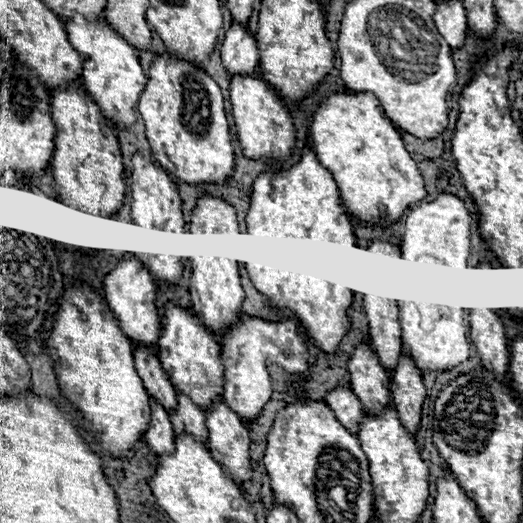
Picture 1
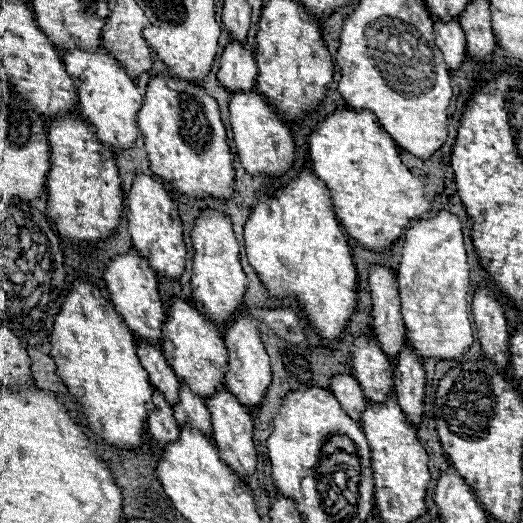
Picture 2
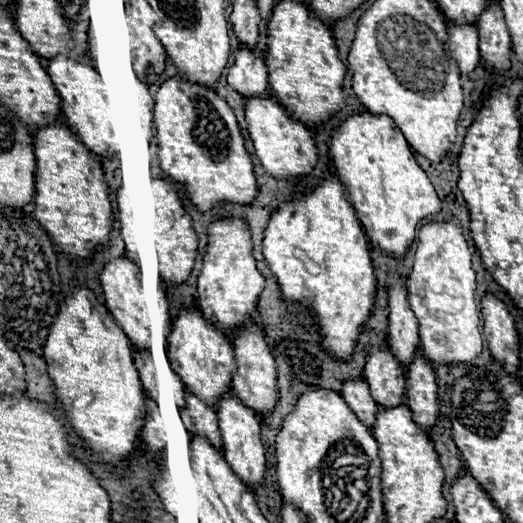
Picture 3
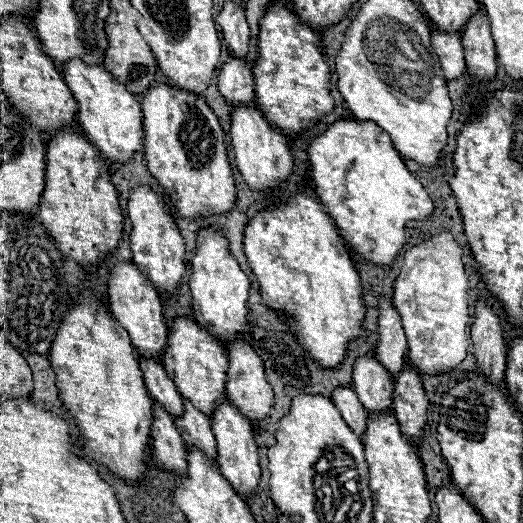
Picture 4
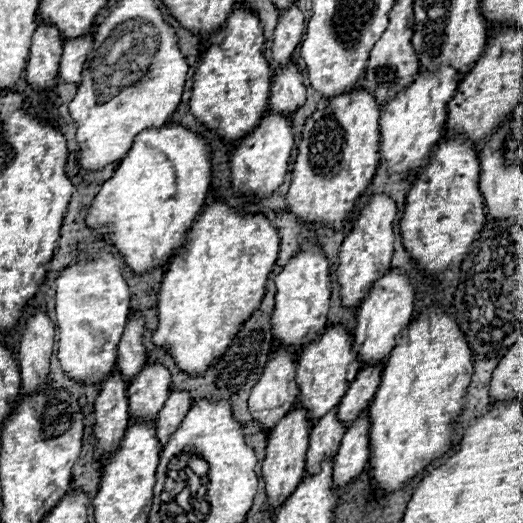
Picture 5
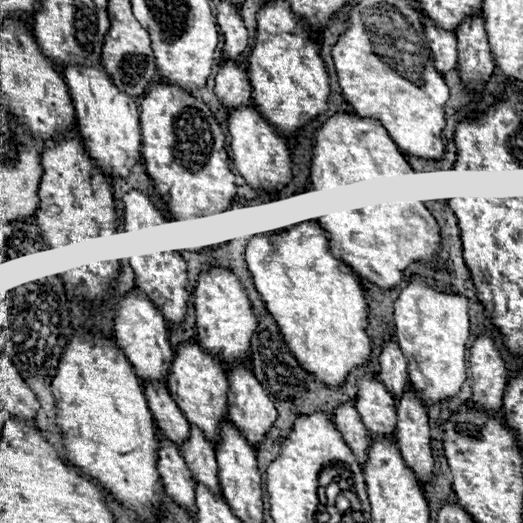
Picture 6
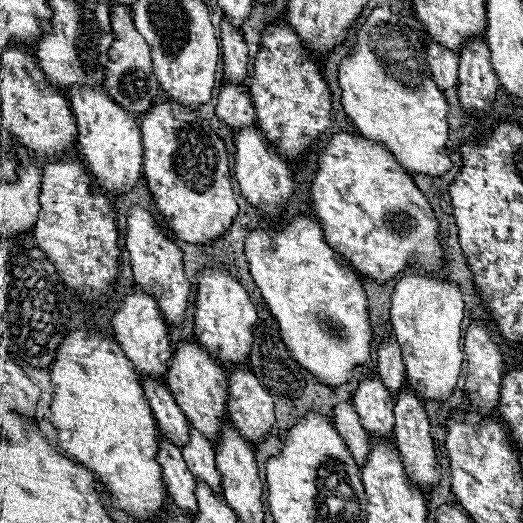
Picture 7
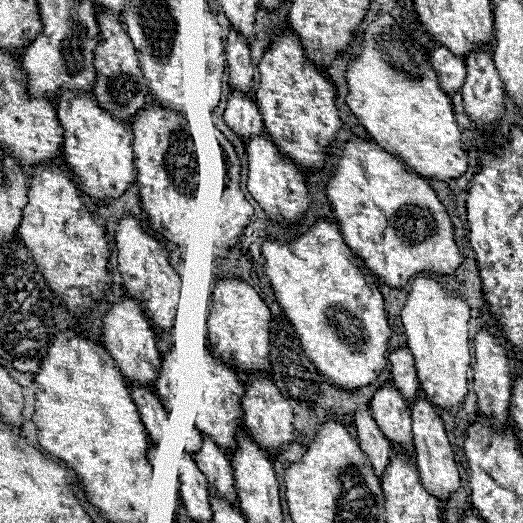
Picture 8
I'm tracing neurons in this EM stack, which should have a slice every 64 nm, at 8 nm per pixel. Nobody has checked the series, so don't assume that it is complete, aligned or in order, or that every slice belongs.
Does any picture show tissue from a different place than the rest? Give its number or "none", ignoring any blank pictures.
none

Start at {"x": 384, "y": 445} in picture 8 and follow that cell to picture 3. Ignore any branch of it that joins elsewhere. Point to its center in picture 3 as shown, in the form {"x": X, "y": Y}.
{"x": 356, "y": 393}

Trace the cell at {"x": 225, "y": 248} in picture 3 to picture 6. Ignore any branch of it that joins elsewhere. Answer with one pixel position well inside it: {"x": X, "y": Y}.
{"x": 225, "y": 324}

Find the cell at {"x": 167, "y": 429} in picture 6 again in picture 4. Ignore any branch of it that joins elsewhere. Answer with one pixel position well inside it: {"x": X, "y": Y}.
{"x": 160, "y": 386}

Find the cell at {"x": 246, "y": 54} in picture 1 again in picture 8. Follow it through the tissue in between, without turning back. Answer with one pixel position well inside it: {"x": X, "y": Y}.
{"x": 243, "y": 115}

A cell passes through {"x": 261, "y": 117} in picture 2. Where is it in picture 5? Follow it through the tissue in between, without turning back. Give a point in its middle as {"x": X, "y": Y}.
{"x": 259, "y": 162}

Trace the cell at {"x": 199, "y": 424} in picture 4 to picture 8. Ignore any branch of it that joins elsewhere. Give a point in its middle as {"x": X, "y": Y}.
{"x": 214, "y": 461}

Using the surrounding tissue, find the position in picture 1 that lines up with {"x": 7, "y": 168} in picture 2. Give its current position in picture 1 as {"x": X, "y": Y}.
{"x": 10, "y": 147}

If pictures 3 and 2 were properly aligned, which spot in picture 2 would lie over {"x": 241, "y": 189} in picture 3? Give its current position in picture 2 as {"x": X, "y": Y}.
{"x": 221, "y": 191}

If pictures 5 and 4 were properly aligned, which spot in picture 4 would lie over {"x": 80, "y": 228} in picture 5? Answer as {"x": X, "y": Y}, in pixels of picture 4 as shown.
{"x": 442, "y": 228}

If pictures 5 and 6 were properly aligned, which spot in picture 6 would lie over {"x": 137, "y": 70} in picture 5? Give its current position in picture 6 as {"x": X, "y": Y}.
{"x": 382, "y": 53}

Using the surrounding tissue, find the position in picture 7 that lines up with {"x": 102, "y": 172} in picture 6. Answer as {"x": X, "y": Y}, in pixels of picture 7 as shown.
{"x": 104, "y": 182}

